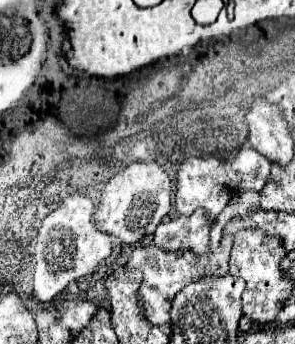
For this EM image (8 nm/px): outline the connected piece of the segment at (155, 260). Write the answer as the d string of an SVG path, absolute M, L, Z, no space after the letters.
M224 236L220 240L220 246L214 248L210 254L190 254L190 250L180 250L180 252L164 252L158 250L154 244L150 246L140 246L132 252L132 256L128 258L128 268L138 268L144 274L144 282L138 294L138 300L142 302L144 314L148 318L150 324L154 326L164 326L166 322L170 322L170 304L174 300L174 296L190 282L200 280L202 276L224 276L228 272L228 258L230 258L230 250L232 250L232 242L234 236Z

